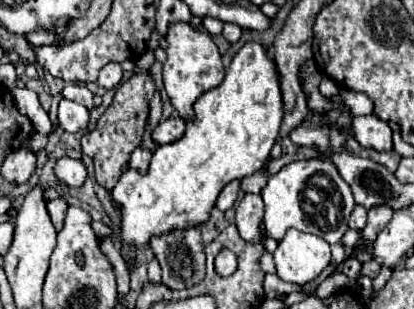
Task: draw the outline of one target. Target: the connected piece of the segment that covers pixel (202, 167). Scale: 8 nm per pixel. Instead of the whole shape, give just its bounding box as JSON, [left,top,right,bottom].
[111,42,283,248]

